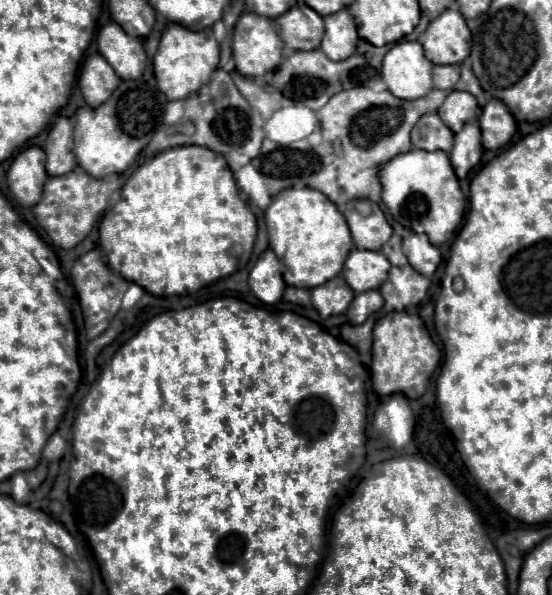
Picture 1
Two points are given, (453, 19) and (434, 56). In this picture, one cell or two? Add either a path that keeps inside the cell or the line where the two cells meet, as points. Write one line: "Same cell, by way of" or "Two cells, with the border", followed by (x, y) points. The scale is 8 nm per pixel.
Same cell, by way of (451, 32)

